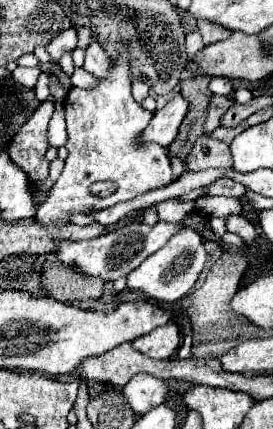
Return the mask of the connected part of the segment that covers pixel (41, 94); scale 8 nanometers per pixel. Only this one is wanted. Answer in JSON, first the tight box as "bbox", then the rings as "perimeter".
{"bbox":[35,71,50,102],"perimeter":[[[42,71],[35,86],[36,97],[40,102],[45,101],[50,95],[49,86],[47,84],[48,76],[49,73],[47,71]]]}

